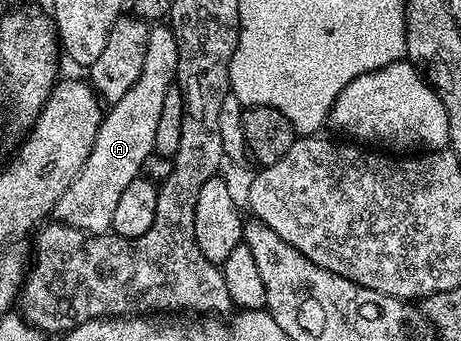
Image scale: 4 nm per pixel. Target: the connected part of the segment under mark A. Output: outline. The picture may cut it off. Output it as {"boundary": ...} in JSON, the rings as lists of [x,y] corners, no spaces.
{"boundary":[[[155,24],[150,31],[148,51],[144,51],[144,71],[140,71],[140,79],[128,87],[124,99],[109,106],[96,135],[92,155],[88,155],[88,163],[84,163],[72,187],[68,187],[68,191],[60,195],[60,203],[56,203],[53,216],[61,224],[84,229],[90,235],[111,232],[112,214],[116,211],[116,203],[124,187],[140,176],[144,159],[154,152],[156,122],[164,108],[164,95],[168,95],[177,76],[178,44],[174,33],[169,24]]]}

